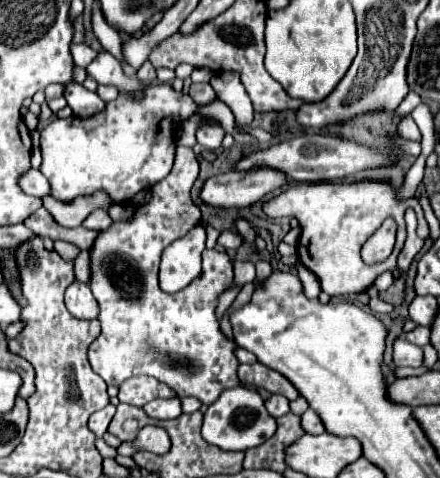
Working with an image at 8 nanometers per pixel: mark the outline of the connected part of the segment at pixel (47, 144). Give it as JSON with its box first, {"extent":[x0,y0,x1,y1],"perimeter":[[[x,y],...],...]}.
{"extent":[40,83,196,203],"perimeter":[[[154,83],[146,87],[142,101],[118,95],[94,117],[50,121],[40,133],[40,171],[50,183],[50,195],[62,203],[70,203],[76,197],[104,191],[112,203],[126,203],[136,193],[150,189],[170,173],[176,131],[184,119],[194,115],[196,107],[188,95],[174,91],[166,83]]]}

